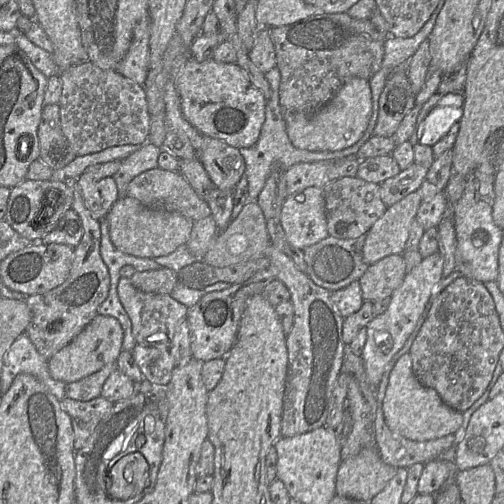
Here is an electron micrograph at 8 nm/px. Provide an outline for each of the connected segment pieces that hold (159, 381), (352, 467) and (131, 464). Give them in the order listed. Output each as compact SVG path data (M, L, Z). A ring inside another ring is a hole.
M137 343L131 352L146 380L158 386L167 386L176 366L169 348L157 348Z
M367 446L357 455L341 462L336 477L336 495L370 502L397 474L398 469L383 462L377 446Z
M136 451L119 458L109 472L109 495L115 499L127 500L144 489L150 469L143 454Z

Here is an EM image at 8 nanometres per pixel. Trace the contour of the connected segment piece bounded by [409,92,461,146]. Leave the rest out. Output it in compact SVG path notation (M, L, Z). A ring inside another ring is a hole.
M437 92L422 106L418 115L415 129L409 139L411 144L426 144L433 146L441 137L443 137L451 126L461 121L459 110L440 110L437 103L440 96Z

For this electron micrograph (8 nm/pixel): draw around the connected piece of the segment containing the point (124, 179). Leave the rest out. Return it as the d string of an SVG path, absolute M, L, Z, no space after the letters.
M145 142L136 152L121 161L119 170L113 175L118 187L118 198L127 197L127 187L133 178L158 167L158 157L161 152L160 147Z

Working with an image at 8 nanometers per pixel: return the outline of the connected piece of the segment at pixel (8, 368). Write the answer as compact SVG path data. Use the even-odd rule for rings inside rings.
M26 332L15 339L4 357L1 375L2 394L8 391L15 377L21 373L36 377L59 401L66 397L66 383L51 377L48 361L38 353Z

